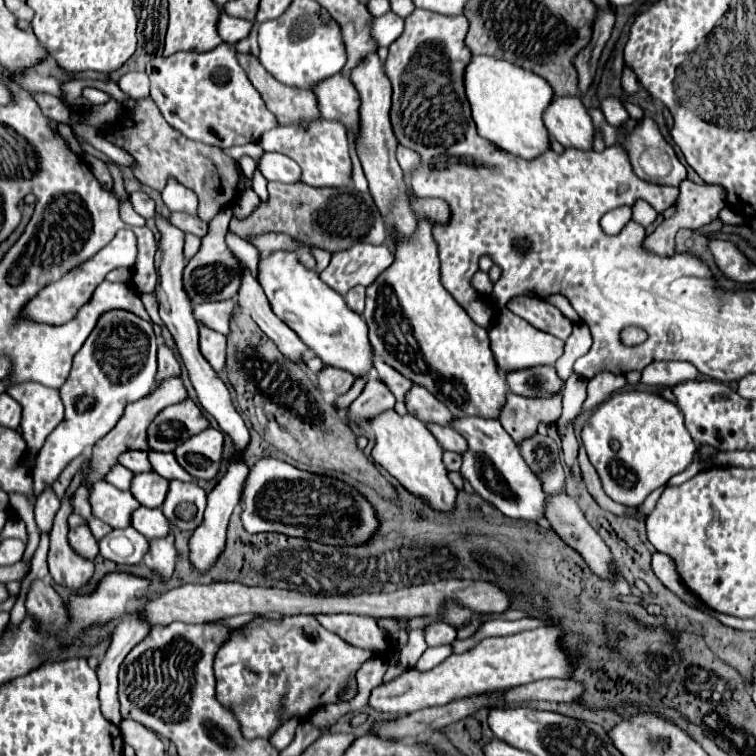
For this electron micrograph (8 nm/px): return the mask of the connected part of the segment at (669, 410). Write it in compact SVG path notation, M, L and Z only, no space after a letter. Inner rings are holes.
M644 391L614 393L598 405L582 429L582 443L606 495L628 507L642 505L654 489L684 471L696 449L694 439L684 427L680 409L664 397ZM612 441L620 443L618 451L612 449Z

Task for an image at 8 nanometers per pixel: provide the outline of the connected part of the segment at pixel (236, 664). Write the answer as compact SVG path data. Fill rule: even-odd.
M294 615L280 621L256 619L220 647L214 661L216 697L236 713L244 737L268 737L296 713L304 719L314 709L320 709L330 699L330 689L332 703L354 699L358 693L356 673L374 655L378 653L358 649L336 633L326 631L312 615ZM244 671L258 675L258 681L248 685Z

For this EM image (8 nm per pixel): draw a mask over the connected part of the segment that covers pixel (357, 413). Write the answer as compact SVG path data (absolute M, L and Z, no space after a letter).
M372 371L370 375L372 377L368 377L364 391L348 409L348 415L346 415L348 425L366 427L366 423L372 417L378 417L380 413L394 407L394 395L388 391L388 387L382 381L378 381L376 371Z

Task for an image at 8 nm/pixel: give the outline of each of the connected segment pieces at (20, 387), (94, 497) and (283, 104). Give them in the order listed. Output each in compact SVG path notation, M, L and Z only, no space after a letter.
M12 383L6 393L22 405L20 433L30 453L36 453L46 437L64 419L64 405L58 389L44 387L42 383Z
M94 481L88 487L88 501L92 507L92 515L114 529L130 527L128 517L132 515L132 509L136 509L138 505L132 493L120 491L106 481Z
M238 53L238 63L246 71L250 83L262 95L266 107L276 113L280 125L288 125L288 121L296 121L296 117L320 117L312 91L288 87L276 81L254 55Z

